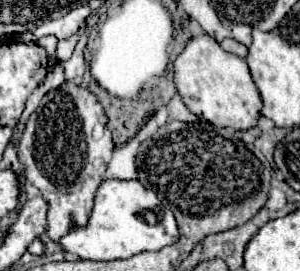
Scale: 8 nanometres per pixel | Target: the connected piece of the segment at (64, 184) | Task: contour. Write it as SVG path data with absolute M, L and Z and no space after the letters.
M64 82L58 90L48 92L40 100L40 106L36 108L36 112L32 112L32 116L26 122L26 130L18 144L18 158L24 166L26 180L32 186L36 186L42 198L48 202L48 236L52 242L58 242L70 230L70 216L76 218L78 226L86 224L88 214L92 210L94 192L104 180L106 164L110 162L112 152L114 152L114 142L106 126L104 110L96 100L96 96L90 94L86 88Z

